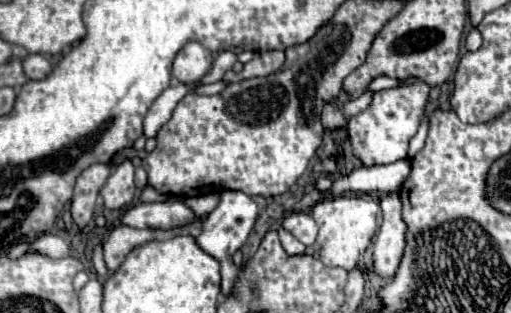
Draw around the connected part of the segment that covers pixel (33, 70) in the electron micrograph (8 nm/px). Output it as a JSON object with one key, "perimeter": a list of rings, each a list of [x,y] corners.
{"perimeter":[[[29,54],[23,60],[23,70],[25,70],[27,78],[31,78],[31,80],[43,80],[43,78],[49,76],[51,64],[49,64],[47,56],[43,56],[43,54]]]}

